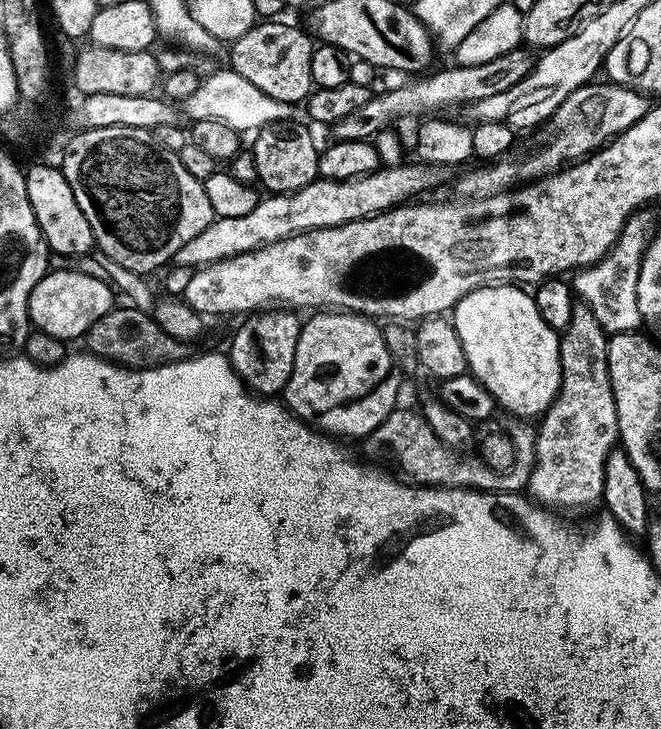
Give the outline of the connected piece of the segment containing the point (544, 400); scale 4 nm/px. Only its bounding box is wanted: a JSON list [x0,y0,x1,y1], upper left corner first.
[450,283,560,418]

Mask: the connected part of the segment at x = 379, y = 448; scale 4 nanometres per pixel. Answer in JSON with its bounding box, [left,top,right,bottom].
[363,406,536,493]

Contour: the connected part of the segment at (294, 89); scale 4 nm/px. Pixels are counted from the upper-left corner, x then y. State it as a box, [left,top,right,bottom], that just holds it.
[230,18,314,106]

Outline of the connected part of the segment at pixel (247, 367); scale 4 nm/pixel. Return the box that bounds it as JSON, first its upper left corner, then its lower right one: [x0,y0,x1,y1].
[226,310,301,398]

